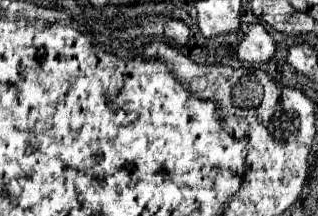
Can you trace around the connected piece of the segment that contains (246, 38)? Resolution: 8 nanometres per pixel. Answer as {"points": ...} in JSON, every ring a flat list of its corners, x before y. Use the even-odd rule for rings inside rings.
{"points":[[253,23,247,27,235,53,239,61,269,61,275,53,275,41,261,23]]}

